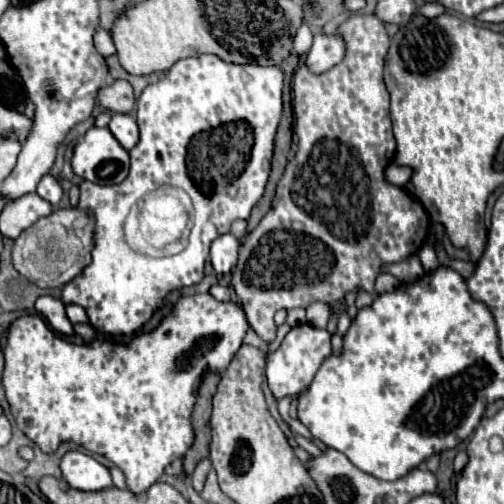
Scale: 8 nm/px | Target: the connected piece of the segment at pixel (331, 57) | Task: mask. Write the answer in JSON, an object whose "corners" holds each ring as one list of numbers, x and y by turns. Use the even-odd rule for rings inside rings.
{"corners":[[317,33,313,39,313,45,305,57,305,65,311,73,319,75,327,69,335,67,345,57,345,43,341,37]]}

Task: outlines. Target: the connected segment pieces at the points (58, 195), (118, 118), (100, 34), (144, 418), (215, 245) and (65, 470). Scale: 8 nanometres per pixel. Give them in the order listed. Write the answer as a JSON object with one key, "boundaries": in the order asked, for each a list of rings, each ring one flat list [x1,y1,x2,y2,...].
{"boundaries":[[[45,175,37,185,37,195,49,201,51,205,57,205,63,197,63,188,53,175]],[[113,113,109,129,125,149,133,149,139,141,139,127,137,127,137,121,133,115]],[[97,31,95,37,93,37,93,41,95,41,95,49,97,49,103,57,115,55,115,51,113,51,113,41,111,41,109,31]],[[211,293,183,295,155,331,135,337,129,345,103,341,75,345,47,327,39,315,25,315,9,327,3,351,3,387,17,427,43,453,55,453,63,441,79,443,115,463,133,493,145,493,161,479,165,467,183,457,193,445,191,411,201,379,207,371,227,369,247,331,249,321,241,303,221,303]],[[231,233,217,237,211,243,211,265,213,265,213,269,221,275,229,273,237,263,237,251,239,251,239,241]],[[67,451,59,467,63,479,75,489,99,491,113,485,109,469,103,467,99,461,95,461,91,455,85,455,81,451]]]}

